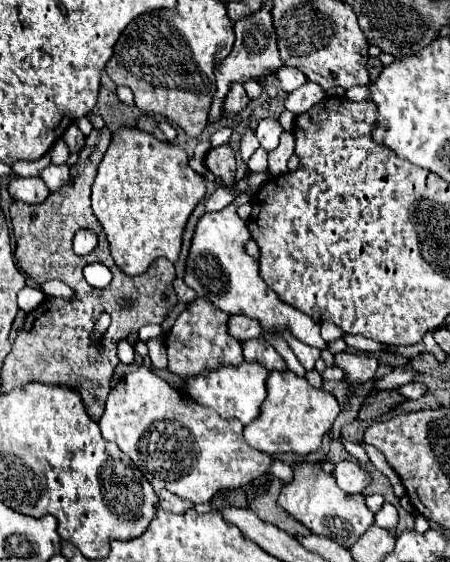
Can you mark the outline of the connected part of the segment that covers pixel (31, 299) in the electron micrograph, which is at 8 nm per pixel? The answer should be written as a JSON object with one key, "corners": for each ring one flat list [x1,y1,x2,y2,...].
{"corners":[[25,287,25,289,17,295,17,303,19,303,19,309,21,309,21,311,31,313,31,311,35,311,35,309,43,303,43,293,41,293,39,289]]}

